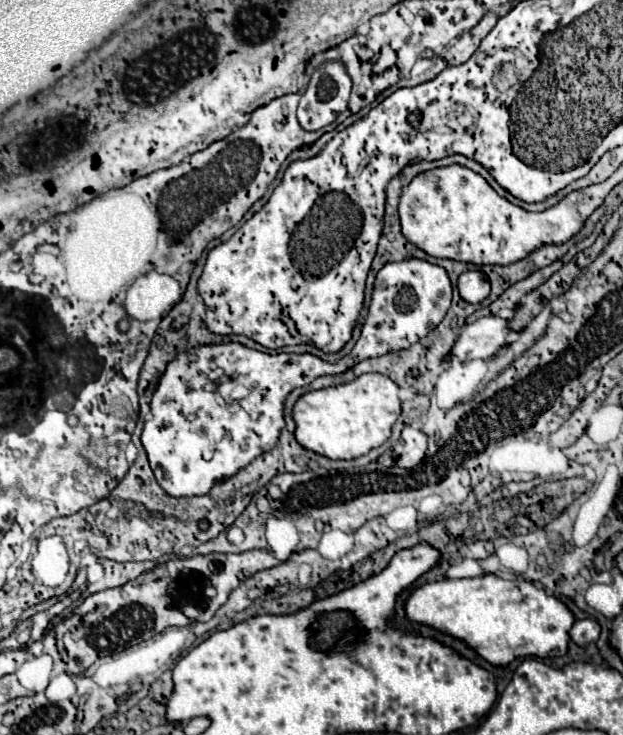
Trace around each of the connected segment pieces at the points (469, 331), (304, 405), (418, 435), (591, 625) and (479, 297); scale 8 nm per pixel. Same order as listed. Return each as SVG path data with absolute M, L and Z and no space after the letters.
M495 315L481 317L473 323L467 323L461 333L457 335L451 351L445 355L445 361L459 359L489 359L497 353L499 347L505 345L507 337L507 321L499 319Z
M365 373L361 377L357 377L351 383L345 385L335 385L335 387L327 387L327 389L319 389L319 391L309 391L305 395L301 395L293 407L293 421L295 421L295 439L301 447L323 455L327 459L355 459L361 457L365 453L369 453L371 449L383 445L389 435L391 435L391 427L397 421L399 413L401 413L401 403L397 397L399 387L385 375L381 373Z
M407 425L401 433L401 439L393 445L393 459L399 467L411 469L415 467L427 451L427 435L421 429Z
M587 617L587 619L577 621L571 627L571 641L583 647L587 643L597 641L599 639L599 633L601 633L601 625L597 623L597 619L595 617Z
M465 271L459 275L459 293L469 303L481 303L491 293L489 279L481 271Z

